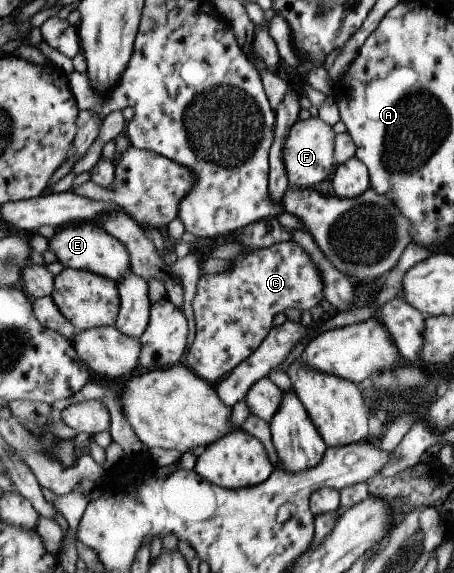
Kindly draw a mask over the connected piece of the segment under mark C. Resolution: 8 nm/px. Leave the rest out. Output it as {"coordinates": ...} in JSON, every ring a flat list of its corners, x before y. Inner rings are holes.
{"coordinates":[[292,240,239,255,227,272,201,275,197,281,195,298,188,304,188,310,194,313,195,339,184,354,184,363,215,386,259,348,279,312,289,308,307,312,323,298,319,268,311,264,309,254]]}

